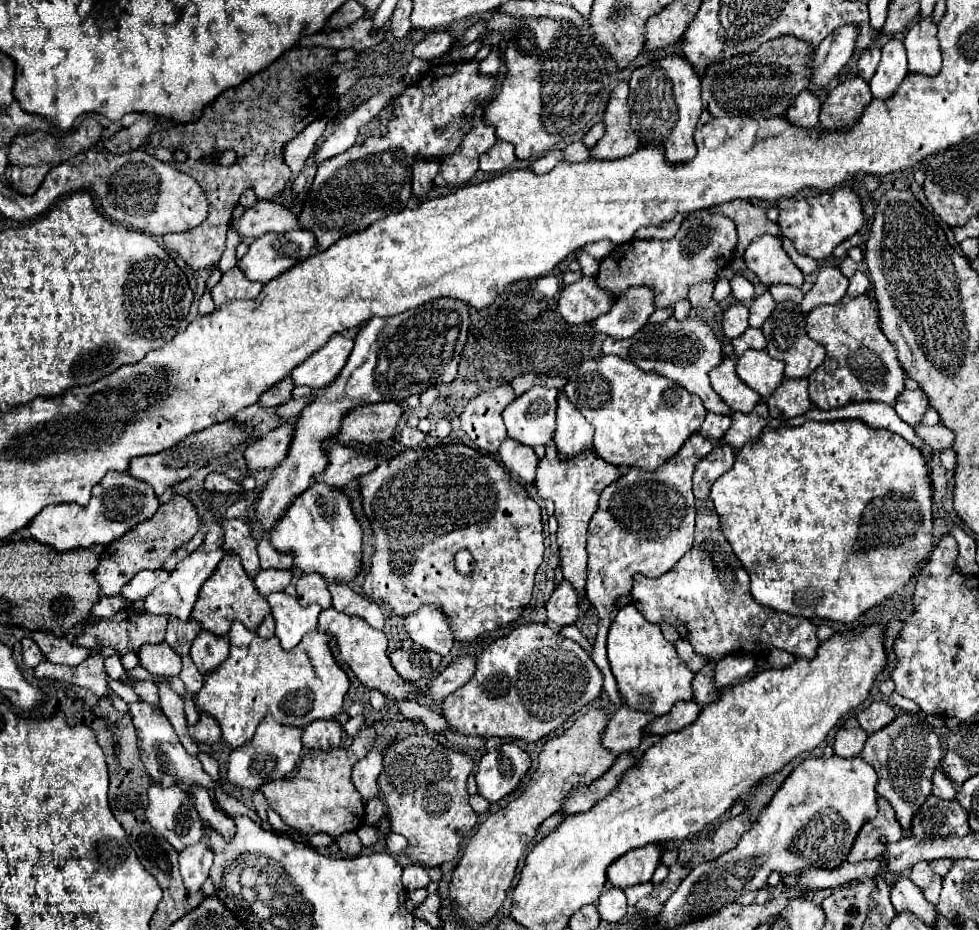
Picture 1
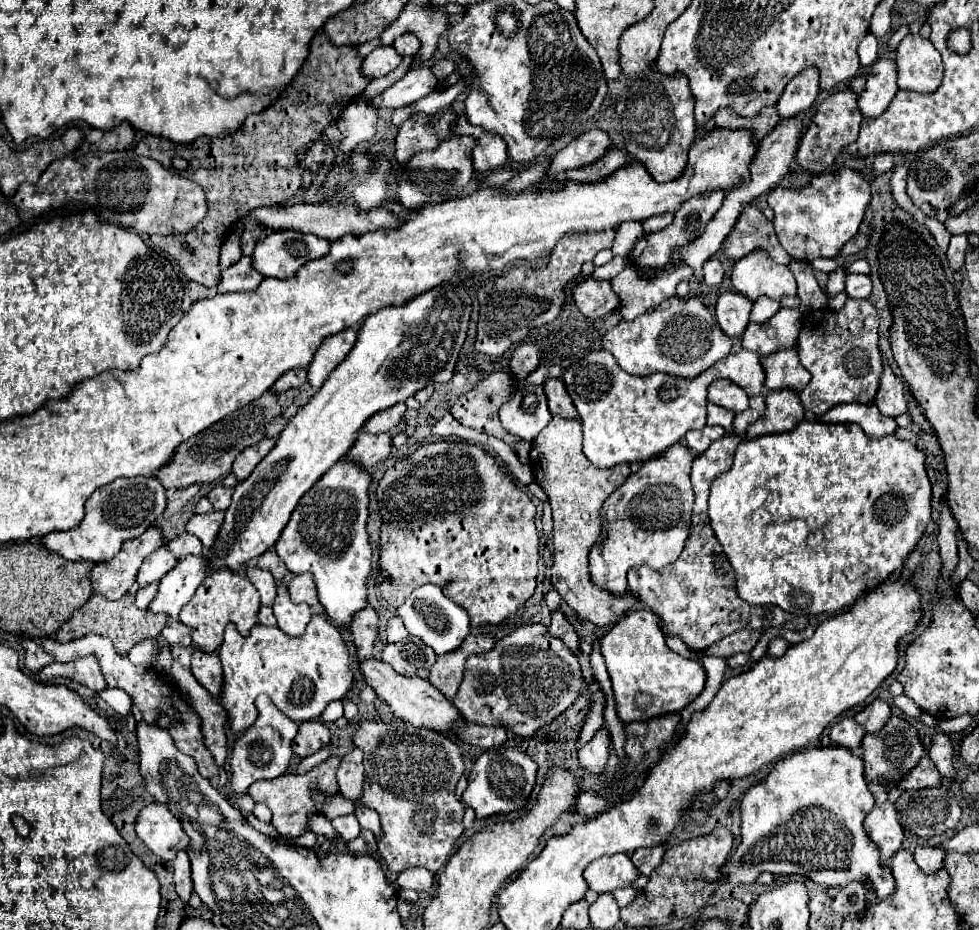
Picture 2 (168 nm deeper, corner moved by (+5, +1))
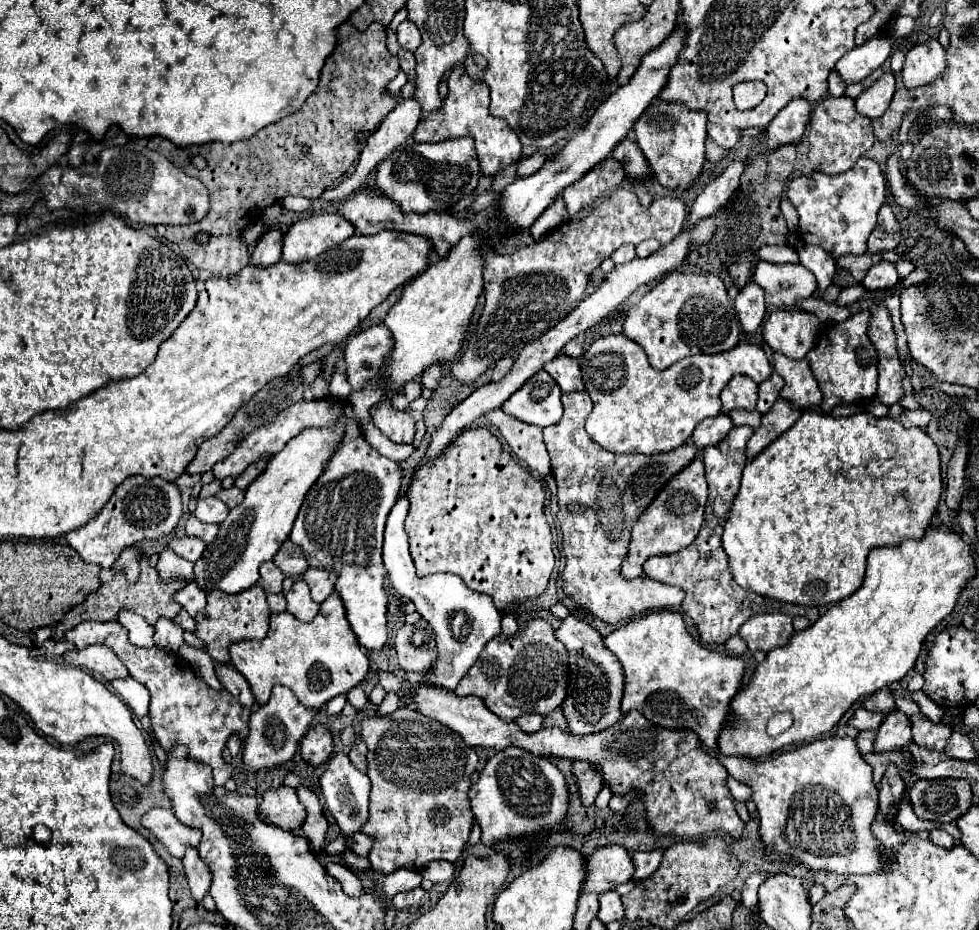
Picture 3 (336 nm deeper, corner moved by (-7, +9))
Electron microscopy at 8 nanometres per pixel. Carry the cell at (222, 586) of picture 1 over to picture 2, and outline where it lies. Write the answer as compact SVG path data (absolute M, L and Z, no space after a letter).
M217 569L203 581L195 597L183 607L179 621L191 627L191 639L201 651L215 651L223 643L225 625L233 621L239 627L239 633L247 635L251 627L257 623L259 607L261 607L259 593L247 577L241 577L239 573L231 573L229 569L221 569L221 571Z

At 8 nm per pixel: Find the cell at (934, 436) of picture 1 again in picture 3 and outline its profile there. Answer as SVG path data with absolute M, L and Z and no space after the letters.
M907 409L901 413L899 421L905 425L905 427L919 427L919 429L925 429L927 423L931 419L931 413L925 411L925 409Z

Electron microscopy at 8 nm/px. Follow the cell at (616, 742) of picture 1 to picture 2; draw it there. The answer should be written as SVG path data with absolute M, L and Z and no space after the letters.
M603 725L595 737L579 749L579 765L589 769L591 773L603 771L603 765L609 761L609 747L611 747L611 737L607 727Z

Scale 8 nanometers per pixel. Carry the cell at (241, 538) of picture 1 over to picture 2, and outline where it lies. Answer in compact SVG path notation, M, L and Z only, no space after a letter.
M211 511L205 515L193 515L187 523L187 531L197 535L205 549L211 549L215 537L219 535L219 527L223 525L225 511Z

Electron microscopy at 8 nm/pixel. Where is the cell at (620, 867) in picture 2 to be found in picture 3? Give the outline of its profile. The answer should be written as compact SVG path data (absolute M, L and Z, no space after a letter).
M609 845L609 847L597 849L587 859L587 869L589 873L583 881L581 891L605 893L615 889L621 883L631 881L633 863L621 845Z

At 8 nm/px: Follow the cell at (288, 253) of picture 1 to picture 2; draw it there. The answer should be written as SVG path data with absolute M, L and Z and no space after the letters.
M275 231L275 233L269 233L263 241L259 241L255 245L251 265L265 277L293 277L295 271L303 263L327 255L329 245L331 245L331 241L321 239L317 235L305 235L305 233L297 233L297 231Z

